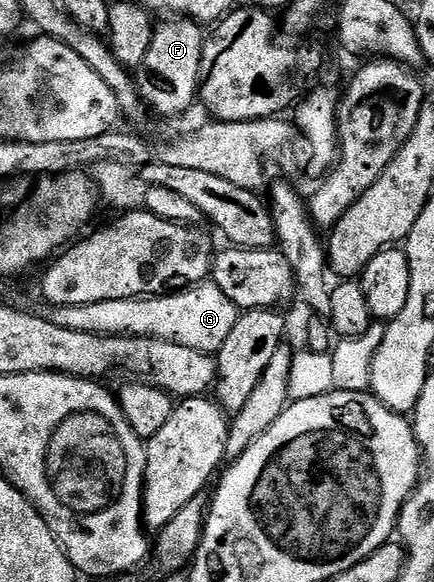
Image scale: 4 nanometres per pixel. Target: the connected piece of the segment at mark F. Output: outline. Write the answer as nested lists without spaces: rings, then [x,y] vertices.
[[[166,19],[166,21],[161,25],[161,23],[155,24],[154,34],[152,35],[152,47],[148,47],[148,55],[144,55],[144,63],[140,66],[142,78],[139,76],[137,78],[136,84],[138,86],[138,91],[142,95],[142,100],[146,102],[147,106],[151,110],[154,109],[159,113],[160,116],[164,117],[163,119],[171,119],[176,118],[186,110],[188,107],[192,107],[192,105],[196,102],[196,98],[198,97],[198,82],[200,80],[200,67],[202,66],[202,47],[204,44],[204,32],[202,33],[203,26],[199,24],[197,21],[191,21],[189,19]]]

